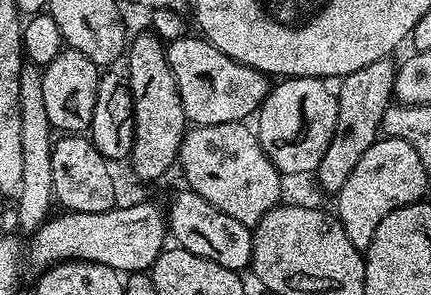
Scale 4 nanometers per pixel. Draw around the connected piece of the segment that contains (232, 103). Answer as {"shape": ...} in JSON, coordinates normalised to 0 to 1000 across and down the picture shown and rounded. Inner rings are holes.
{"shape":[[[436,119],[411,132],[385,156],[385,173],[392,227],[401,241],[401,268],[411,268],[411,308],[420,308],[420,363],[429,363],[429,390],[445,427],[541,417],[543,410],[571,414],[573,393],[580,383],[585,393],[619,329],[622,251],[543,207],[469,122]]]}

